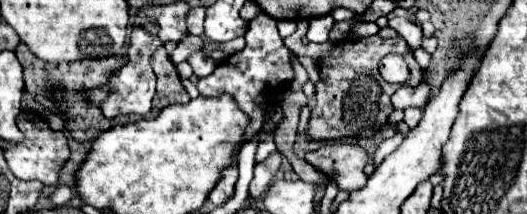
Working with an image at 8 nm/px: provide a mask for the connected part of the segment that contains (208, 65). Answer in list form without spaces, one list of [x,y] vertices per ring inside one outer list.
[[[194,53],[188,57],[188,61],[190,61],[190,65],[198,77],[208,77],[218,67],[218,63],[214,59],[206,57],[204,53]]]

